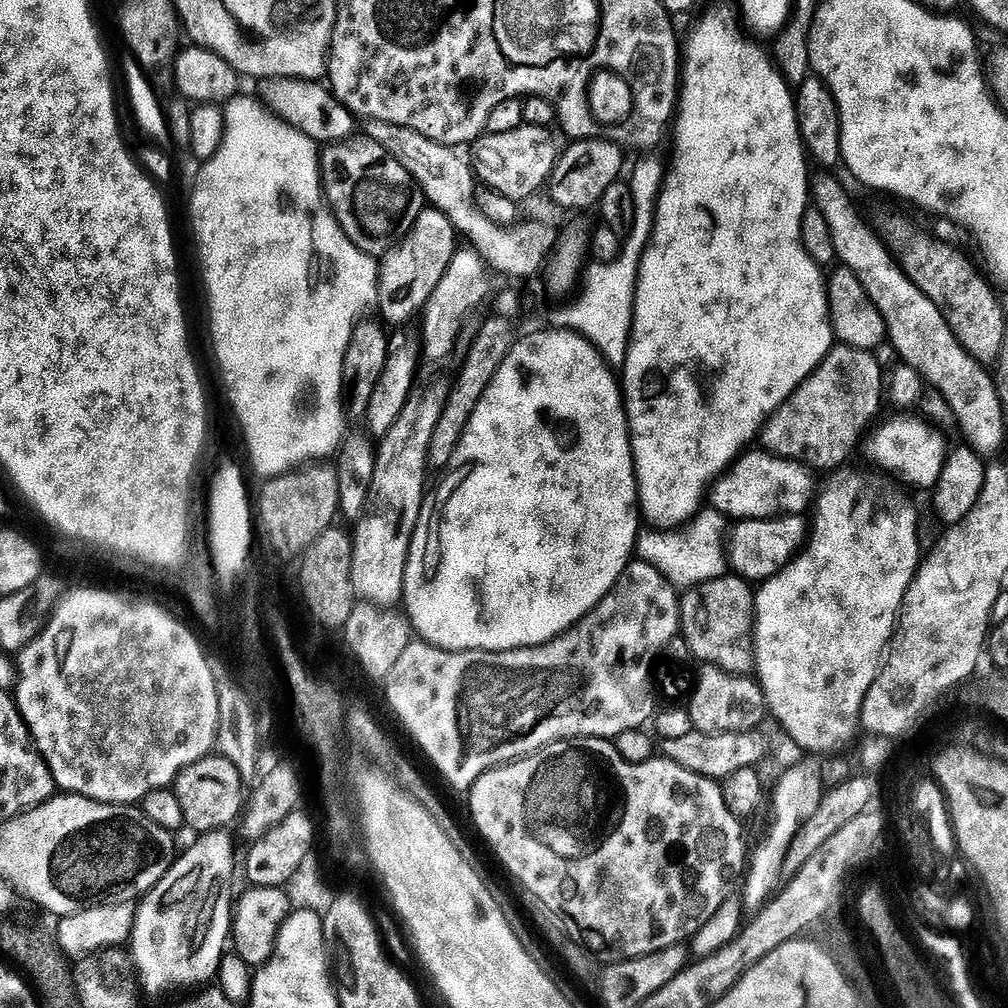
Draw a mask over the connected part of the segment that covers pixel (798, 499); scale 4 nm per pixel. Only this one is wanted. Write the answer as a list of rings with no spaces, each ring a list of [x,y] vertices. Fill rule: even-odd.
[[[763,450],[752,451],[737,457],[728,470],[713,481],[708,492],[709,505],[726,518],[738,522],[807,513],[814,500],[813,473],[796,460],[783,460]]]

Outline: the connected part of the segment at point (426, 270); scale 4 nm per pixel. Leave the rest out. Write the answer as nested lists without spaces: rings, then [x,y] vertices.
[[[425,208],[416,218],[402,244],[403,252],[390,252],[380,262],[377,307],[392,326],[408,323],[425,309],[432,292],[440,284],[458,251],[458,233],[448,217],[433,208]]]

